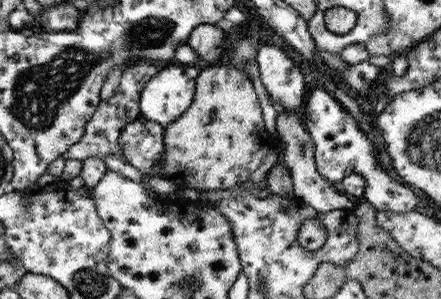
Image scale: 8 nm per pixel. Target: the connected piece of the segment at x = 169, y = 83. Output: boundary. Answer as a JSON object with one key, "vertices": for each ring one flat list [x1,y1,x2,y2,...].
{"vertices":[[181,64,170,66,156,73,143,89,140,102,141,116,151,122,159,123,165,128,174,123,190,108,195,98,195,86,201,71,202,68,198,66]]}

